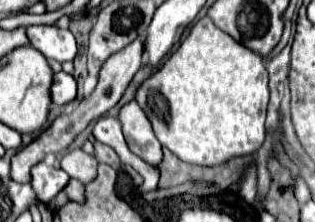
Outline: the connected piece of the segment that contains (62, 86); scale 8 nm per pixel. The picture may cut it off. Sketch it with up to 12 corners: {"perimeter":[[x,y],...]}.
{"perimeter":[[54,73],[50,97],[56,105],[76,97],[76,79]]}

